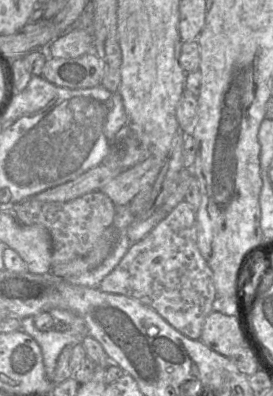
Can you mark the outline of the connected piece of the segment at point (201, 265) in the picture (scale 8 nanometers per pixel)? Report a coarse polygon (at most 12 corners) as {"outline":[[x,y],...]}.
{"outline":[[185,200],[99,284],[200,339],[217,292]]}

